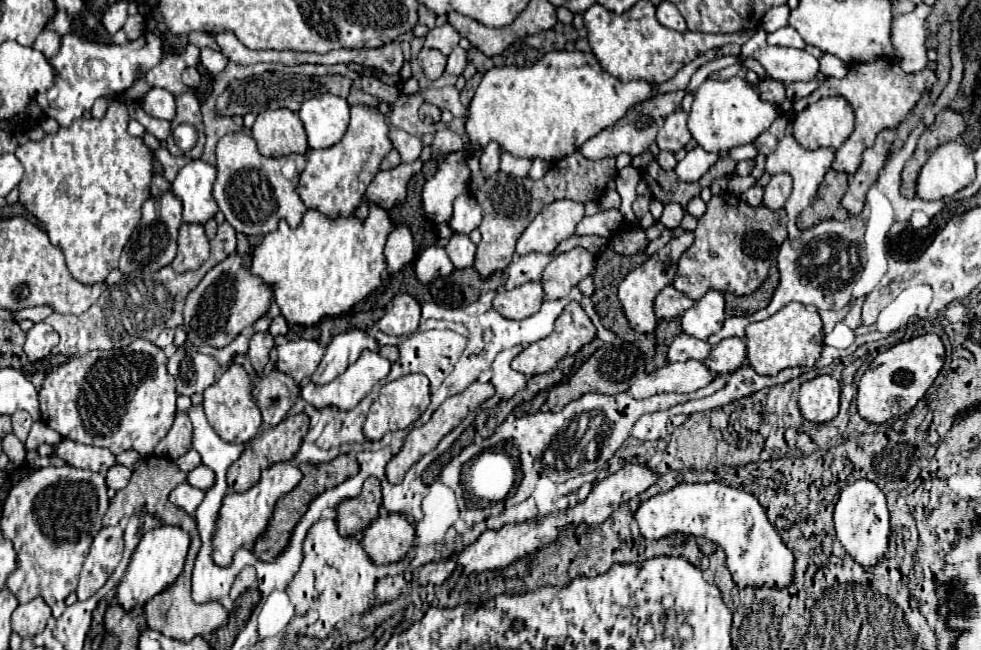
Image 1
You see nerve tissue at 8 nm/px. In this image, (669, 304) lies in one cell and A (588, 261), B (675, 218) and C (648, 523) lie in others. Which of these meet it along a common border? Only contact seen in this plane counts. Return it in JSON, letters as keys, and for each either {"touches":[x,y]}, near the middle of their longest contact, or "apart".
{"A":"apart","B":"apart","C":"apart"}

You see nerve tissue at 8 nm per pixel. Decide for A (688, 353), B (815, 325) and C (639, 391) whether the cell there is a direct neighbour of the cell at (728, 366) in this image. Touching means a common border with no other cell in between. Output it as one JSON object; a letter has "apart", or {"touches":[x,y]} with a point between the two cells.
{"A":{"touches":[707,355]},"B":{"touches":[745,350]},"C":{"touches":[708,368]}}

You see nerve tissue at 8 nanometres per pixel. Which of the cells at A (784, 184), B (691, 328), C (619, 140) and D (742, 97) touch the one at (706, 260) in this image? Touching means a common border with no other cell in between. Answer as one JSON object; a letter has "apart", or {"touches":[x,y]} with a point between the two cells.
{"A":{"touches":[771,209]},"B":{"touches":[710,289]},"C":"apart","D":"apart"}

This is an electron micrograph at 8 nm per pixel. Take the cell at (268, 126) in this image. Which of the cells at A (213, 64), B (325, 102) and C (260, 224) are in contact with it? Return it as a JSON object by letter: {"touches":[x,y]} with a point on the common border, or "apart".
{"A":"apart","B":{"touches":[304,129]},"C":{"touches":[265,155]}}

